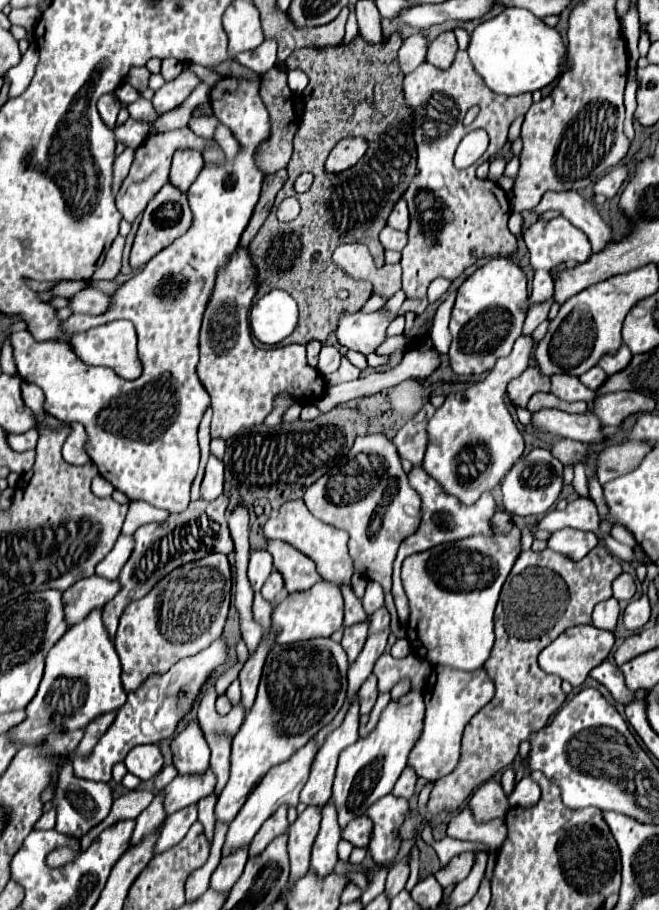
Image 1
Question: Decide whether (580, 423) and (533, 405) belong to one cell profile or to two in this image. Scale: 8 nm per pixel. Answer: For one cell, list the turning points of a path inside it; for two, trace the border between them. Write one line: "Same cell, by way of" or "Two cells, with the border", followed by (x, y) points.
Two cells, with the border (532, 413), (546, 408), (563, 410), (567, 413), (582, 413), (590, 410)

